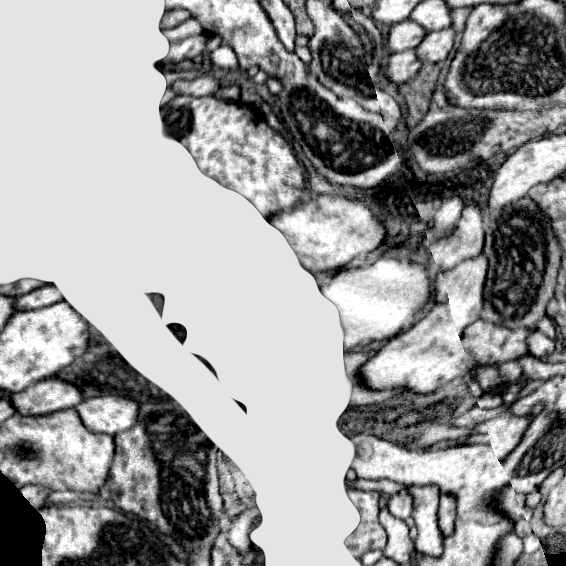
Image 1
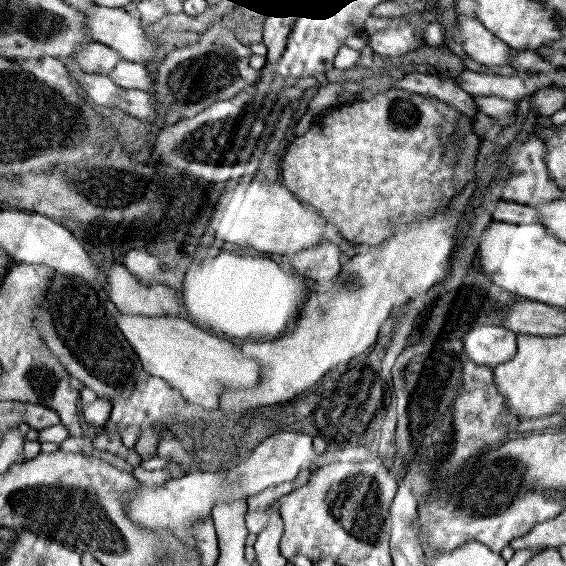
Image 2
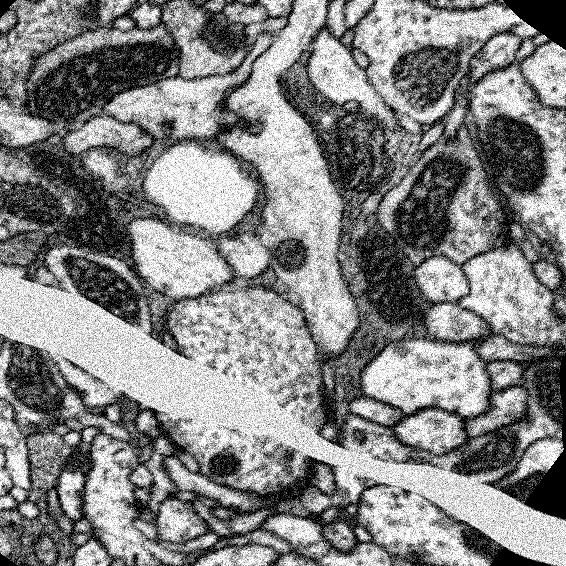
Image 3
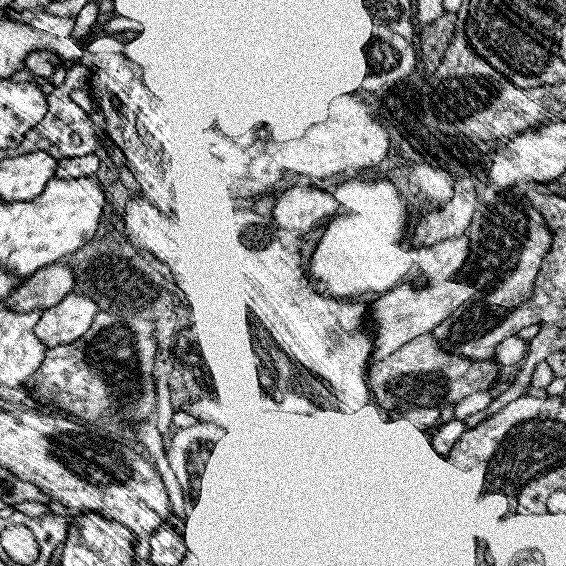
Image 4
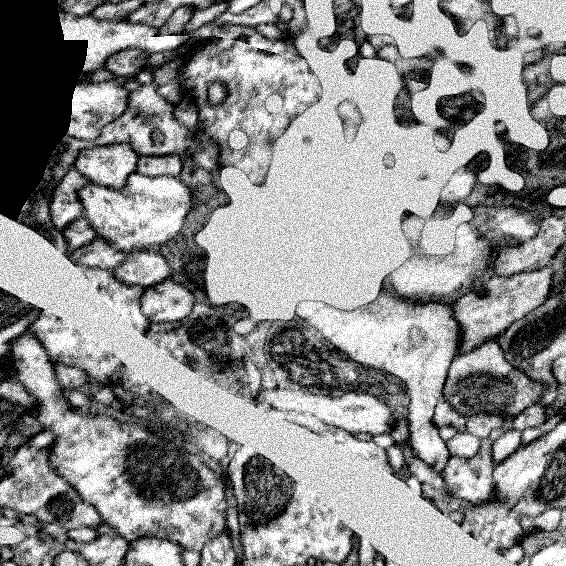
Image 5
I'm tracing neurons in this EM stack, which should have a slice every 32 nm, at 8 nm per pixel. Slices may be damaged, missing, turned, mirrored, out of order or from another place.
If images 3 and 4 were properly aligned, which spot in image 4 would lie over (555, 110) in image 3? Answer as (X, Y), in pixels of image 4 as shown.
(82, 509)

